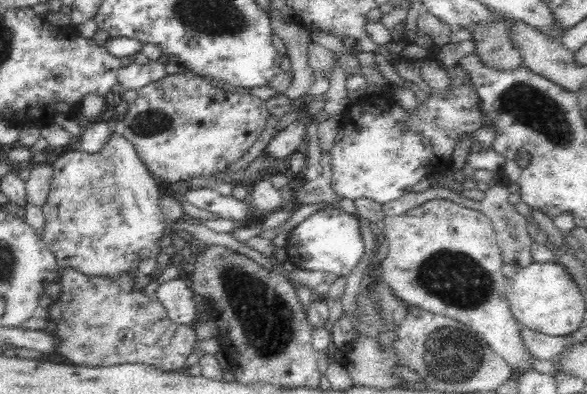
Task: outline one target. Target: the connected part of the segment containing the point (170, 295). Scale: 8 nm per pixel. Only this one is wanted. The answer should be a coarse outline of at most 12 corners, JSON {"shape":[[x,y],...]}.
{"shape":[[175,278],[155,293],[167,316],[193,324],[199,298],[185,280]]}

